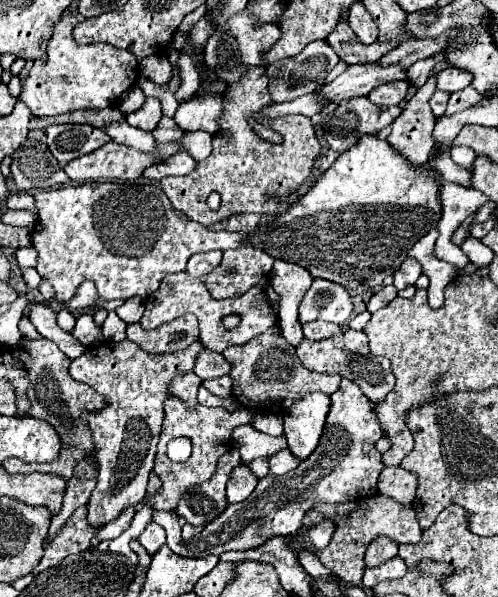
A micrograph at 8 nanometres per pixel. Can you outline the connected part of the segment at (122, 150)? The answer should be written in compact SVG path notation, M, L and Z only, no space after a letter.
M106 143L104 147L66 163L64 171L76 183L102 179L138 179L152 163L154 157L150 153L140 153L118 143Z

